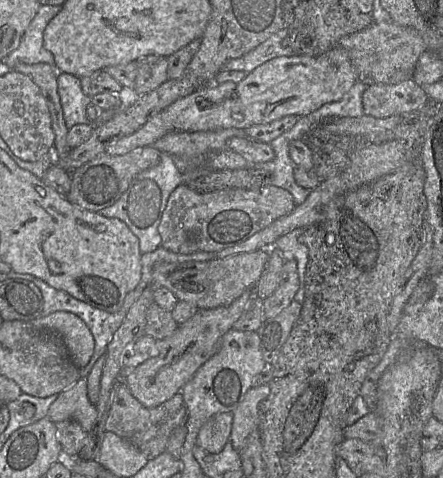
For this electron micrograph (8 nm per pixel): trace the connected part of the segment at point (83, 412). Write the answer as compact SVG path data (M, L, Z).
M80 378L74 385L59 393L49 408L48 417L54 423L76 420L86 432L90 432L96 423L98 411L88 398L87 378Z

